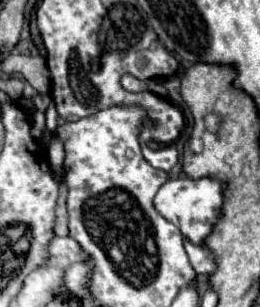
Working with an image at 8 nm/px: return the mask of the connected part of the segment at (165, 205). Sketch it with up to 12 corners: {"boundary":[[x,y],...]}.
{"boundary":[[167,180],[155,208],[191,244],[221,220],[225,180]]}

